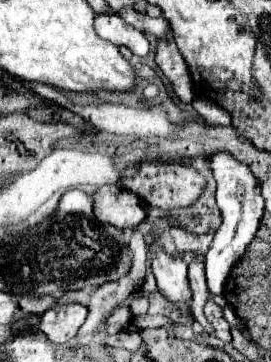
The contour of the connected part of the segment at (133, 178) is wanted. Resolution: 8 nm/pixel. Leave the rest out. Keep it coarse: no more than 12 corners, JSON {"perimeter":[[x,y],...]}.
{"perimeter":[[139,162],[121,186],[153,208],[189,206],[205,188],[195,168]]}

